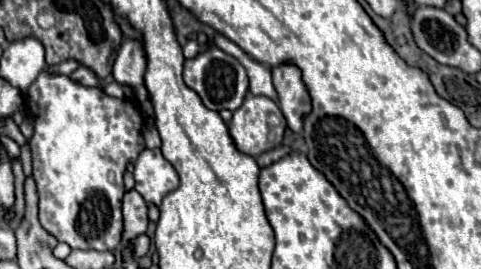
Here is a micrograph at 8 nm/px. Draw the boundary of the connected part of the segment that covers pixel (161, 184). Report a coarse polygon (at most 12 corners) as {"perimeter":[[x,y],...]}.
{"perimeter":[[160,149],[134,163],[136,189],[158,219],[164,195],[178,187],[176,169]]}

